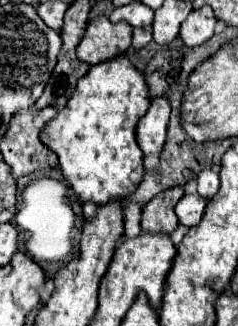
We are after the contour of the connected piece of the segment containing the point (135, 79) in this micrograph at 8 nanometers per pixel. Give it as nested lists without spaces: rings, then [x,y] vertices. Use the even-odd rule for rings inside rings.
[[[122,53],[110,61],[92,65],[90,71],[78,79],[76,91],[66,107],[46,123],[42,141],[58,155],[62,173],[78,195],[78,201],[104,205],[114,197],[128,197],[138,187],[142,179],[142,151],[144,155],[162,151],[168,119],[170,103],[166,95],[154,97],[150,103],[146,75]]]

